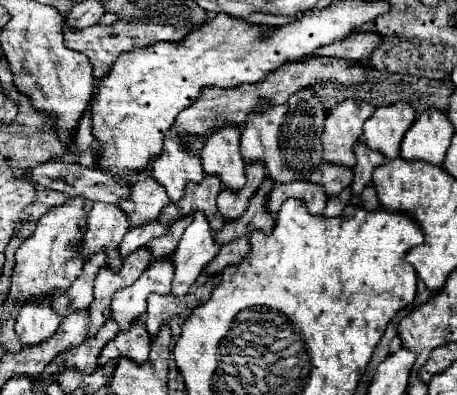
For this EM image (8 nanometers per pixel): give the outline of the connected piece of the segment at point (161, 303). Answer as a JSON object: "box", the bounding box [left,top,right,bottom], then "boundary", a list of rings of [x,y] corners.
{"box":[145,281,215,337],"boundary":[[[207,281],[203,287],[199,287],[193,295],[183,297],[171,297],[171,295],[151,295],[147,297],[147,311],[145,311],[145,329],[151,337],[157,337],[161,325],[165,325],[175,315],[187,315],[197,305],[205,303],[211,297],[215,283]]]}

